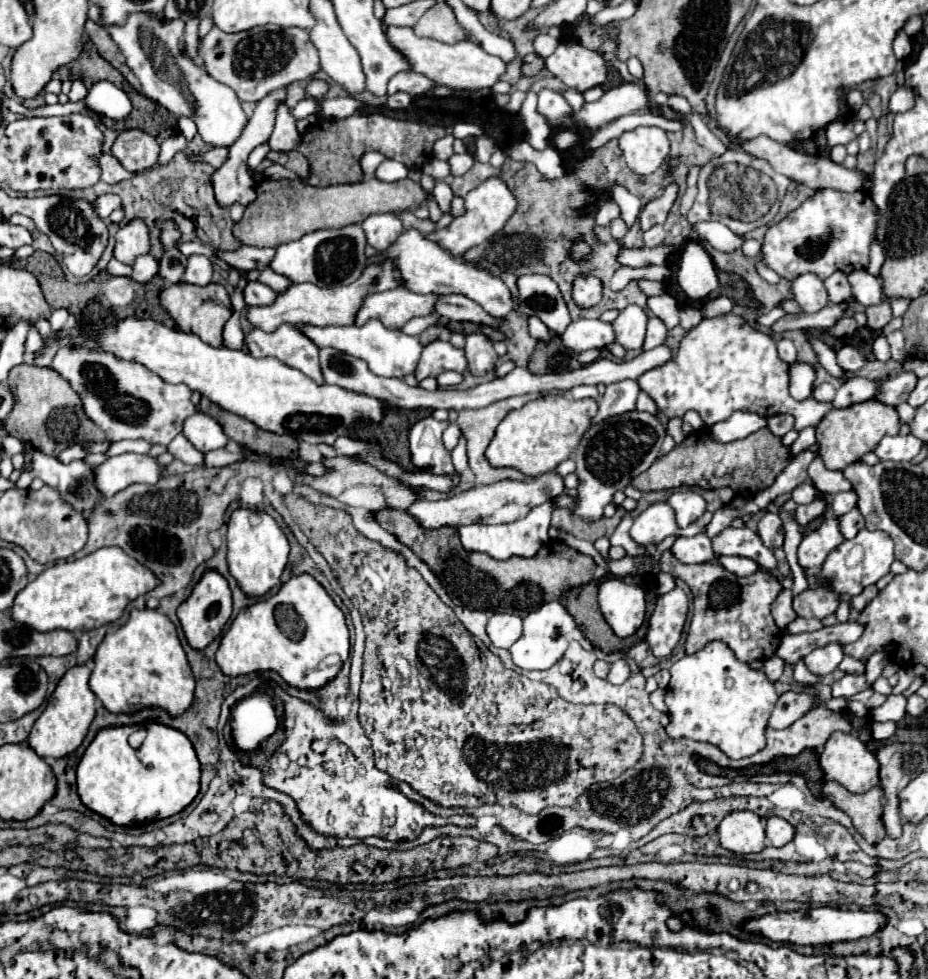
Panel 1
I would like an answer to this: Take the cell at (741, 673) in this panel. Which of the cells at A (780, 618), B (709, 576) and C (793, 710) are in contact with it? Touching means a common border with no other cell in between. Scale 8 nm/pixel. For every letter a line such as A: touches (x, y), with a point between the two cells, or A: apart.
A: apart
B: touches (727, 647)
C: touches (773, 709)

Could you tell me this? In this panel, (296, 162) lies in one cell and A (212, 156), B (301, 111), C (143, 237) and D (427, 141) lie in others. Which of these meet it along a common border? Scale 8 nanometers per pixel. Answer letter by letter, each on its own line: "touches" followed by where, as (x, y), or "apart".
A: apart
B: apart
C: apart
D: touches (307, 161)

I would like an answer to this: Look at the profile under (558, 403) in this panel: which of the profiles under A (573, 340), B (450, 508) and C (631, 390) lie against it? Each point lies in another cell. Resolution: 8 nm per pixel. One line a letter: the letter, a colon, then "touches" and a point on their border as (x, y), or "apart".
A: apart
B: touches (542, 473)
C: touches (596, 412)

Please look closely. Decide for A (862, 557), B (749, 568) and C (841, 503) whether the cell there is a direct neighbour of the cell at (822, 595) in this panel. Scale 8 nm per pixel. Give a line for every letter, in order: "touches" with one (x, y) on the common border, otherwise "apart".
A: touches (829, 586)
B: apart
C: apart

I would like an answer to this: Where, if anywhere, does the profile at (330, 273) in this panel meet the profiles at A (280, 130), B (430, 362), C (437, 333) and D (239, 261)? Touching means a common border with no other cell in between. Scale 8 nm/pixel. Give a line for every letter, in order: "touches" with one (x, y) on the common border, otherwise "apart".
A: apart
B: apart
C: apart
D: touches (273, 256)

